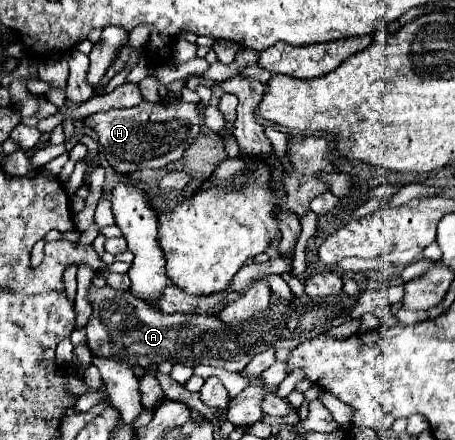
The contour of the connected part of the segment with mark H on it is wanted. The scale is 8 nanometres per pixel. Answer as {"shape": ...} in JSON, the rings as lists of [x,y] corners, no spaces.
{"shape":[[[142,102],[134,108],[126,110],[108,110],[98,112],[82,122],[98,134],[100,152],[106,162],[118,174],[132,174],[144,168],[162,168],[170,162],[182,158],[182,154],[190,148],[200,132],[200,110],[196,104],[178,102],[178,104],[154,104]]]}

